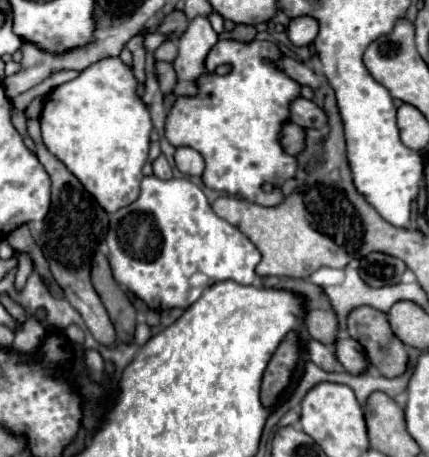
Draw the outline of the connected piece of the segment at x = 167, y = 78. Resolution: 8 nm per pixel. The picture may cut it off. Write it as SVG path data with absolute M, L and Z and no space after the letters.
M156 61L154 65L156 69L156 77L158 77L158 83L160 83L160 89L162 93L170 93L178 81L176 77L176 71L172 67L172 63L164 63L164 61Z

